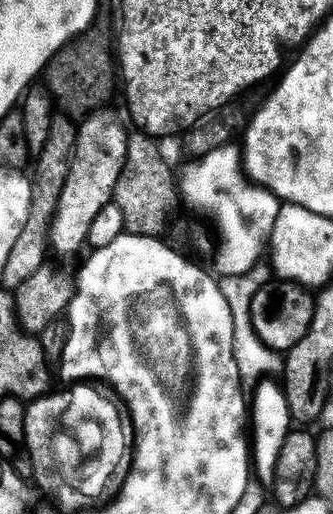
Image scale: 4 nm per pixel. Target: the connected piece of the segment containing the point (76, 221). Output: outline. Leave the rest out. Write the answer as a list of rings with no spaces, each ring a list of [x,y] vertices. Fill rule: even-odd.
[[[106,114],[87,117],[78,128],[74,161],[50,227],[49,247],[53,255],[55,252],[58,256],[74,256],[82,247],[85,249],[90,238],[92,222],[96,222],[96,214],[100,214],[100,210],[104,210],[104,206],[108,206],[114,200],[114,191],[128,158],[131,133],[126,132],[120,121],[102,115]]]

